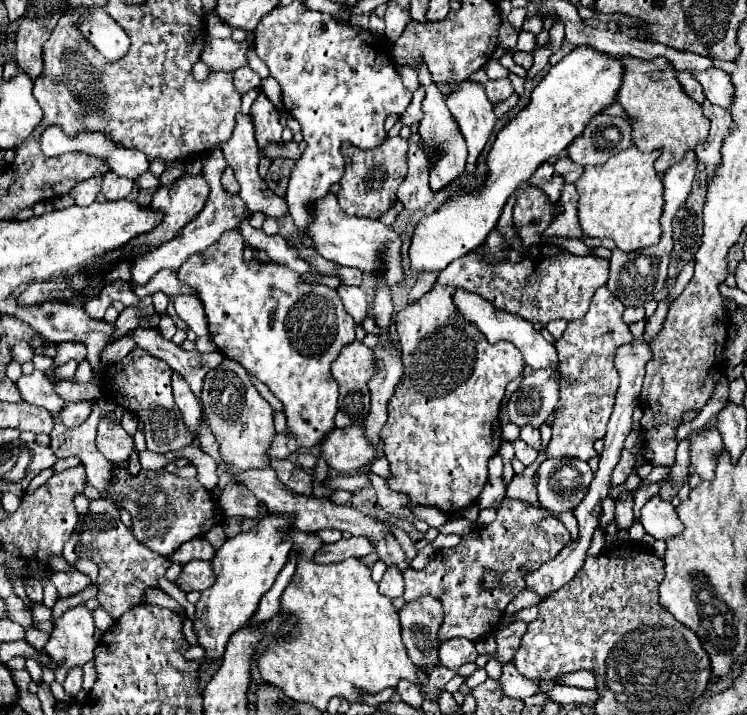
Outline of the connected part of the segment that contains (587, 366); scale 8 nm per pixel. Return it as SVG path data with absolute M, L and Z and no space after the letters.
M604 286L600 288L590 304L590 310L582 320L568 322L562 338L556 340L560 372L564 378L560 382L560 406L556 408L556 418L552 420L552 438L546 446L548 458L596 458L594 442L604 438L606 424L612 414L614 396L618 388L618 374L614 370L614 352L618 346L632 342L632 334L622 320L624 304Z

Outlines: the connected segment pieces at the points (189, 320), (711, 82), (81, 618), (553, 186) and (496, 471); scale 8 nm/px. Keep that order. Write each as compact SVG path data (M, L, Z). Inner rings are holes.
M174 298L174 306L178 316L190 326L190 330L196 336L206 336L208 334L208 324L206 324L206 314L202 312L202 302L198 298Z
M708 68L708 70L696 70L692 72L692 76L702 84L704 88L704 96L708 102L718 104L722 108L726 108L726 104L730 104L730 74L718 68Z
M76 606L54 622L44 652L56 666L54 674L62 684L70 668L84 666L88 660L94 660L94 648L94 618L84 606Z
M546 162L538 168L538 172L534 172L534 176L528 180L528 184L534 184L534 186L542 188L546 192L546 196L550 196L550 202L558 202L566 180L564 180L562 174L558 174L554 170L552 162Z
M496 454L490 462L488 462L488 482L482 490L482 494L478 496L478 508L490 508L490 506L500 506L502 498L504 498L504 484L502 484L502 458L500 454Z

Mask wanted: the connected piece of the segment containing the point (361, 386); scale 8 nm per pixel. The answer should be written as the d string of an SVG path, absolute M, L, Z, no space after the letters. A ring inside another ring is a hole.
M352 342L342 348L332 362L332 376L340 386L340 412L354 420L362 420L370 410L368 382L374 376L370 348L362 342Z

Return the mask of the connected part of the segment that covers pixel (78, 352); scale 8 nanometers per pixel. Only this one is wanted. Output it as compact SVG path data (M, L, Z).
M66 341L62 342L62 344L58 344L58 356L54 358L56 364L48 370L48 374L50 374L54 368L58 368L60 364L68 362L68 360L76 360L76 362L80 362L80 360L86 358L86 354L86 348L81 342Z

